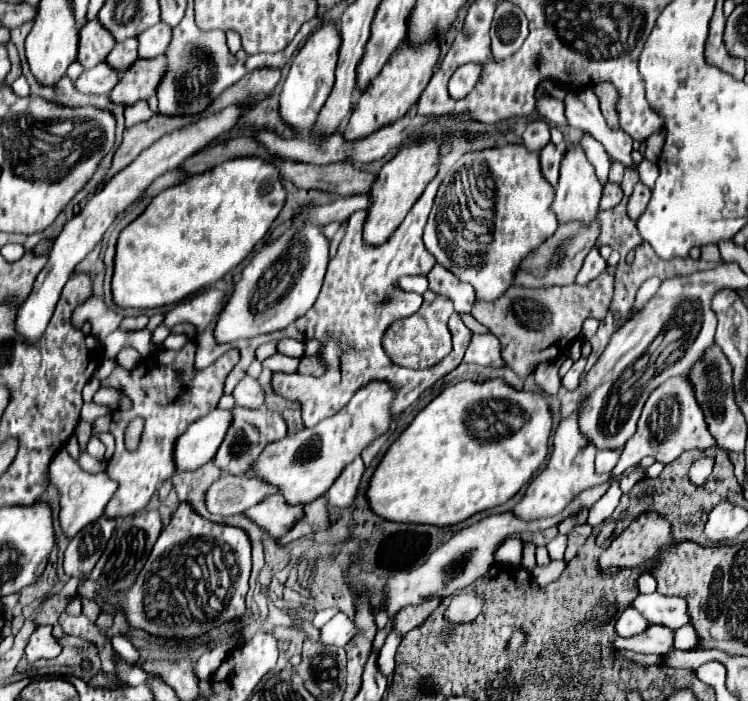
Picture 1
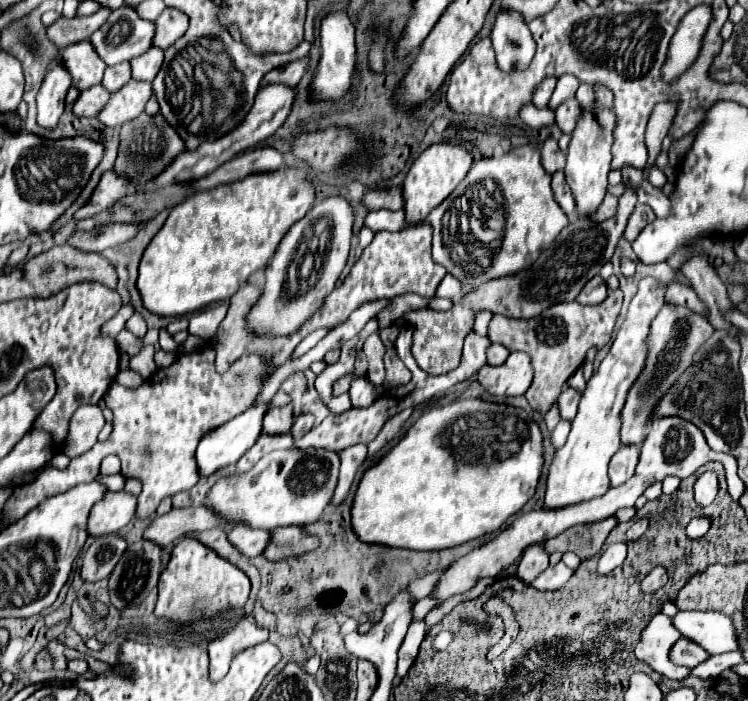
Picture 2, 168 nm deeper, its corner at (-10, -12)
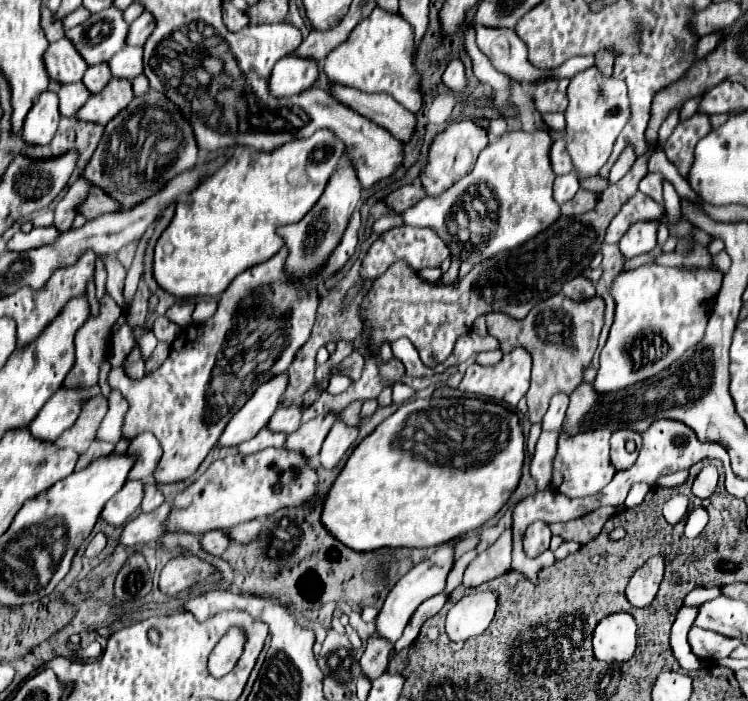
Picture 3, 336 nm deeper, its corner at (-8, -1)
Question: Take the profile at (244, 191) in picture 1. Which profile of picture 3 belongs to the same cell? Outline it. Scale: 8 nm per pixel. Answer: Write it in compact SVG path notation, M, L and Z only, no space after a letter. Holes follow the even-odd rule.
M318 129L308 139L288 141L286 145L280 145L268 153L244 149L240 155L230 157L228 165L222 165L184 201L176 203L176 215L158 239L154 251L154 277L158 285L176 297L218 297L244 269L274 257L284 247L284 239L276 233L276 229L280 225L300 221L312 209L312 205L316 205L328 179L342 163L344 151L346 145L336 139L330 129Z

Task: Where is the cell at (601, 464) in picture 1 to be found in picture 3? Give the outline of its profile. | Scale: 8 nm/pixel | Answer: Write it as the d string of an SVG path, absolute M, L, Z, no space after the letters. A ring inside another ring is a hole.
M620 429L612 435L610 443L612 443L612 463L616 469L628 469L630 465L634 465L642 445L640 433L630 429Z

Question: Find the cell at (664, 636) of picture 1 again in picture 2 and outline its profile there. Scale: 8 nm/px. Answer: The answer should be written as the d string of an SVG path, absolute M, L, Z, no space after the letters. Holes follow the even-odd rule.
M686 638L676 640L674 648L670 648L670 660L674 660L674 664L686 666L686 668L694 668L702 660L706 660L708 656L710 654L702 646L698 646L692 640L686 640Z

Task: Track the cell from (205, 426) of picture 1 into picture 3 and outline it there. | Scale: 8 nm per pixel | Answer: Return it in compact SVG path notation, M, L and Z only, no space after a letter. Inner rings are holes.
M280 373L280 377L272 377L272 381L266 381L240 409L240 413L232 417L222 437L218 439L218 445L230 447L230 445L240 445L246 439L252 439L270 421L286 387L288 387L286 373Z

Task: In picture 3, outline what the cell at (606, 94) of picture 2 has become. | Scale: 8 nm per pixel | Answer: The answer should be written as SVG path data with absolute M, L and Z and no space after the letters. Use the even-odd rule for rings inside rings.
M602 49L596 53L596 67L604 73L604 75L612 75L612 65L614 65L614 51L610 49Z

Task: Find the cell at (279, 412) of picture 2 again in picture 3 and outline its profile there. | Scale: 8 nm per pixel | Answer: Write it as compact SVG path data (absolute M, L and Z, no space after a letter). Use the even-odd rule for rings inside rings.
M292 405L292 407L280 407L280 409L276 409L276 413L272 415L272 419L270 419L270 423L268 423L268 429L270 431L280 431L280 433L286 433L286 435L290 435L290 433L294 433L298 427L300 427L300 417L302 417L302 413L300 413L300 405Z

